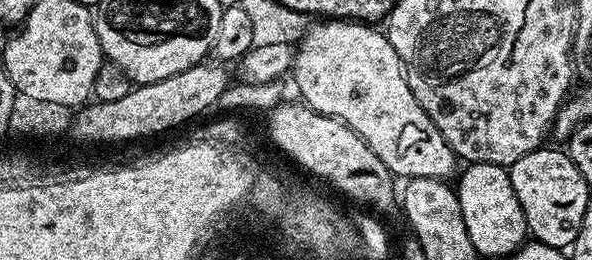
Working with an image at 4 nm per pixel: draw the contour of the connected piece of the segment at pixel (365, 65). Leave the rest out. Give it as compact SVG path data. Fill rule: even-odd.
M326 19L321 23L314 23L310 30L302 37L302 42L296 45L292 76L294 85L303 102L323 113L342 121L376 155L387 165L398 179L411 177L440 177L450 179L455 176L456 158L454 152L448 147L444 135L440 135L438 128L428 119L424 107L416 103L416 95L406 82L406 73L402 70L402 61L396 55L392 43L386 38L385 32L376 30L366 23L359 23L349 19Z

